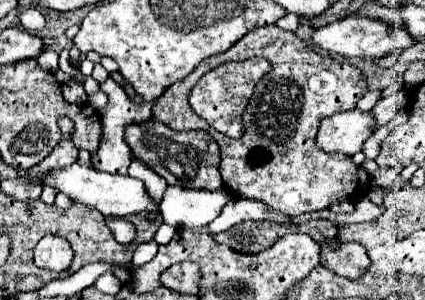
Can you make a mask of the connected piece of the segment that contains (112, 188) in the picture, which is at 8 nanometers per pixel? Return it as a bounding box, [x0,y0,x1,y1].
[39,163,159,217]

